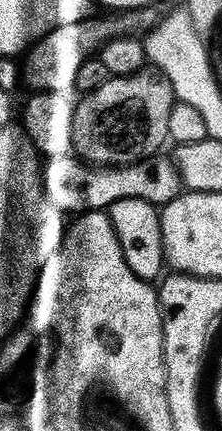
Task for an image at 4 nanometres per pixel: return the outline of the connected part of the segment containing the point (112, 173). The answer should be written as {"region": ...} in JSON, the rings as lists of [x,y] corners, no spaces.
{"region":[[[62,154],[46,159],[42,163],[41,173],[43,175],[43,191],[53,204],[53,208],[62,210],[64,215],[78,216],[87,214],[90,210],[107,210],[117,200],[145,200],[152,202],[160,208],[175,199],[176,193],[184,189],[182,179],[179,177],[179,170],[170,157],[156,156],[142,162],[130,162],[127,166],[96,166],[92,163],[80,160],[71,154]]]}

